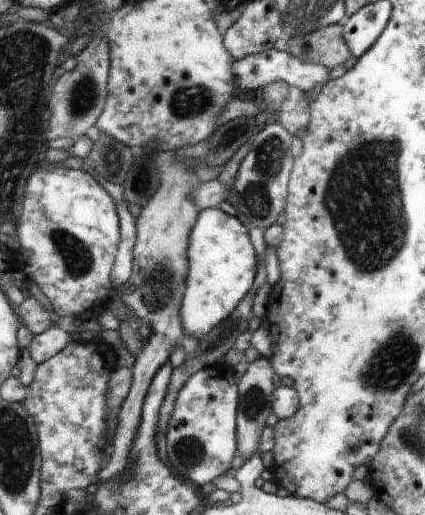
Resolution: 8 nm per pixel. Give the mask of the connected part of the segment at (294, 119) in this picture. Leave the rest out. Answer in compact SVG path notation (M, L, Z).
M291 87L288 99L281 104L277 115L278 122L292 136L303 139L310 123L310 99L308 92Z

